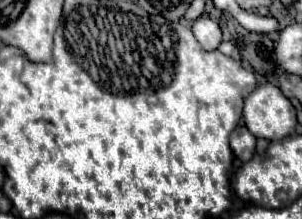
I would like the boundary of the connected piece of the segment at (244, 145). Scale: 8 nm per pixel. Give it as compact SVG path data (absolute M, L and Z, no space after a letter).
M239 124L231 132L231 150L241 162L247 162L255 154L255 136L245 124Z

